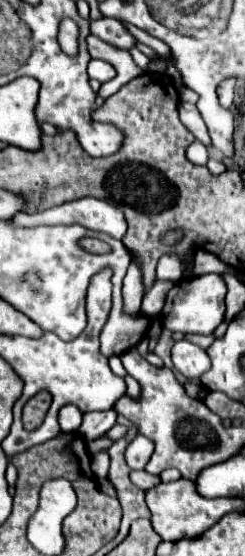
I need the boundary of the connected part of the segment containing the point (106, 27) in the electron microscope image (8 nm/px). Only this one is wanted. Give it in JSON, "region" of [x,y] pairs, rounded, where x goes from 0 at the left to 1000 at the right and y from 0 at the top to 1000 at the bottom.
{"region":[[[412,31],[396,38],[371,38],[371,59],[478,88],[535,88],[551,81],[551,70],[535,67],[535,59],[478,34]]]}

